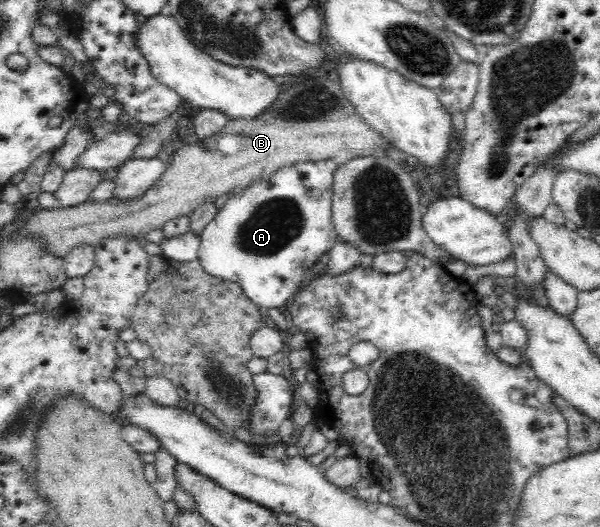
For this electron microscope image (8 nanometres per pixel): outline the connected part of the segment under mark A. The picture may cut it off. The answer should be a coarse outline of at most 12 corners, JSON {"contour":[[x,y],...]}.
{"contour":[[335,159],[230,197],[200,234],[206,274],[261,310],[338,235]]}

